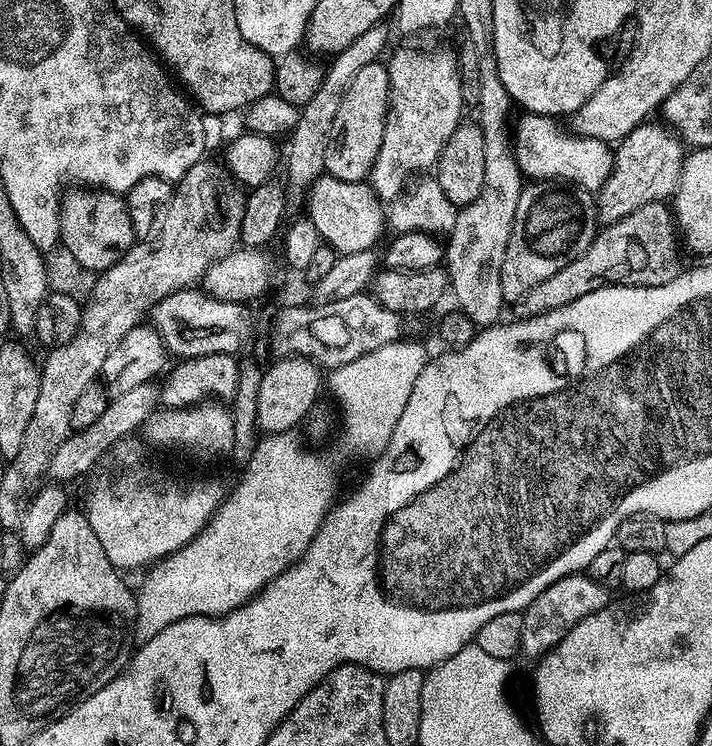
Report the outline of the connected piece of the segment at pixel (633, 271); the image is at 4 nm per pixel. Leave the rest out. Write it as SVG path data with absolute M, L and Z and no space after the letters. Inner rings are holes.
M664 202L642 206L634 210L634 214L626 214L626 218L597 231L588 249L577 260L562 266L558 274L550 274L546 282L538 282L538 286L534 286L521 299L519 315L524 318L541 316L607 284L662 286L680 275L680 252L682 244L678 239L678 225L673 209Z

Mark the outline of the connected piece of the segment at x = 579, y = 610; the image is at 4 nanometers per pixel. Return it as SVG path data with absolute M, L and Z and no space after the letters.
M587 574L563 576L558 578L558 582L546 586L546 590L542 590L542 594L538 594L538 598L534 598L534 602L530 602L522 613L520 647L523 655L533 656L533 658L543 656L568 631L574 626L578 626L578 622L582 622L582 618L606 607L610 602L608 592L609 589L605 585L600 584L599 581Z

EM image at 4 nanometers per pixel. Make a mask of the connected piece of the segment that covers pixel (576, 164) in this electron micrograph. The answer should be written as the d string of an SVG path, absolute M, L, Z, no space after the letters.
M532 114L521 115L521 120L514 130L514 157L517 167L525 177L533 176L536 180L552 180L548 182L563 182L568 186L575 186L588 194L599 192L600 187L606 182L606 178L612 169L613 149L605 141L593 136L581 136L575 131L563 128L563 123L557 122L550 116L537 116Z

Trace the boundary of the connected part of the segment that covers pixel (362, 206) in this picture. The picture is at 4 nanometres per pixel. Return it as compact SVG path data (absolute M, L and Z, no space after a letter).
M325 174L313 181L306 195L306 215L312 219L314 226L318 226L321 241L337 253L375 249L380 235L386 232L386 208L373 192L371 183L346 182L337 176Z

